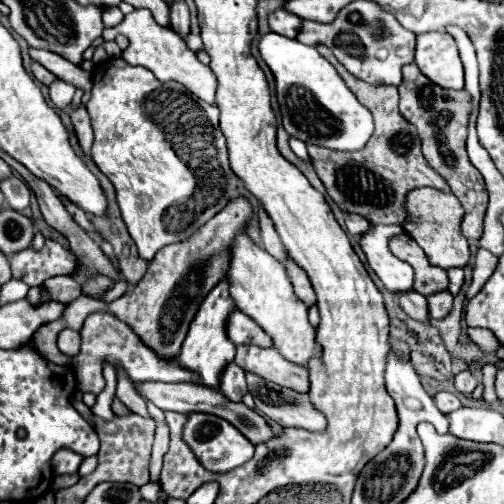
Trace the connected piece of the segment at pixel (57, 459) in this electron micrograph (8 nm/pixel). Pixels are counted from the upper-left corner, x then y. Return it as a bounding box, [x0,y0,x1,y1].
[53,448,83,474]

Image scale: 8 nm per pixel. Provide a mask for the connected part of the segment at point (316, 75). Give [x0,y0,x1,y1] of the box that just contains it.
[259,32,373,152]

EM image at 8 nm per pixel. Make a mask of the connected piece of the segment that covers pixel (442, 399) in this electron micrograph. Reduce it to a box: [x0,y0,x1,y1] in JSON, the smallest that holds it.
[435,392,463,414]

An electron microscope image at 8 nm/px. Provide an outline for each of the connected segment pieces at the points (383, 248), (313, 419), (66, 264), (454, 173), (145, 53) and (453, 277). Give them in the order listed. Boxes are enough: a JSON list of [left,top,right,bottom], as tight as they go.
[[359,226,413,294],[245,372,325,432],[9,240,79,286],[399,64,487,242],[103,10,217,104],[447,268,463,296]]

